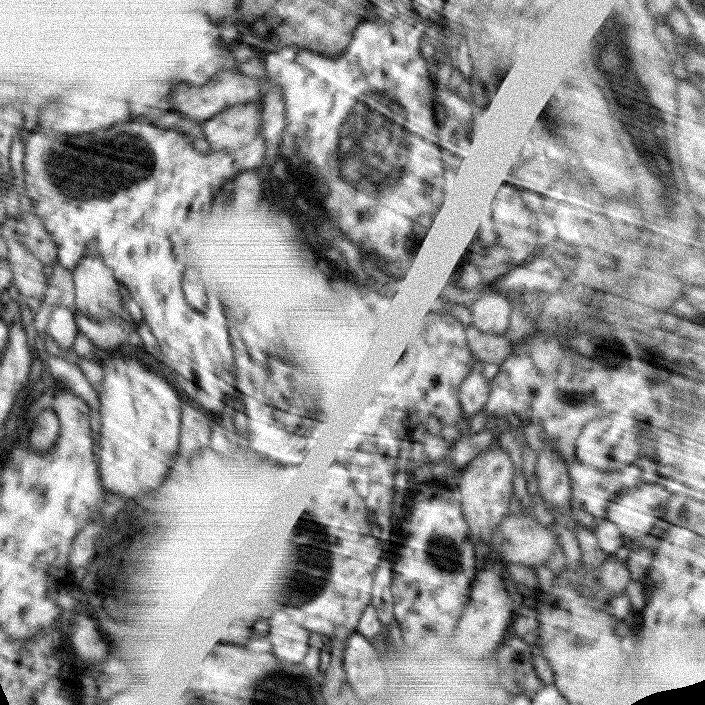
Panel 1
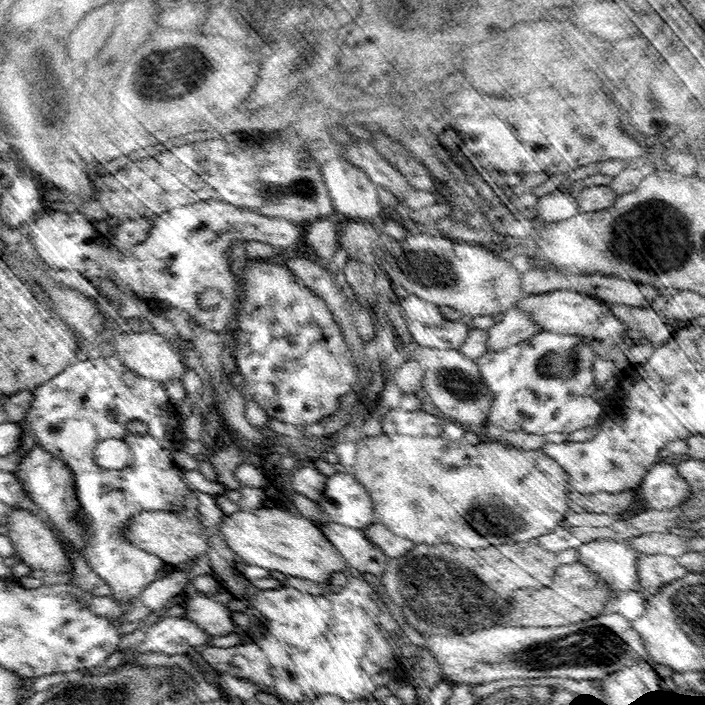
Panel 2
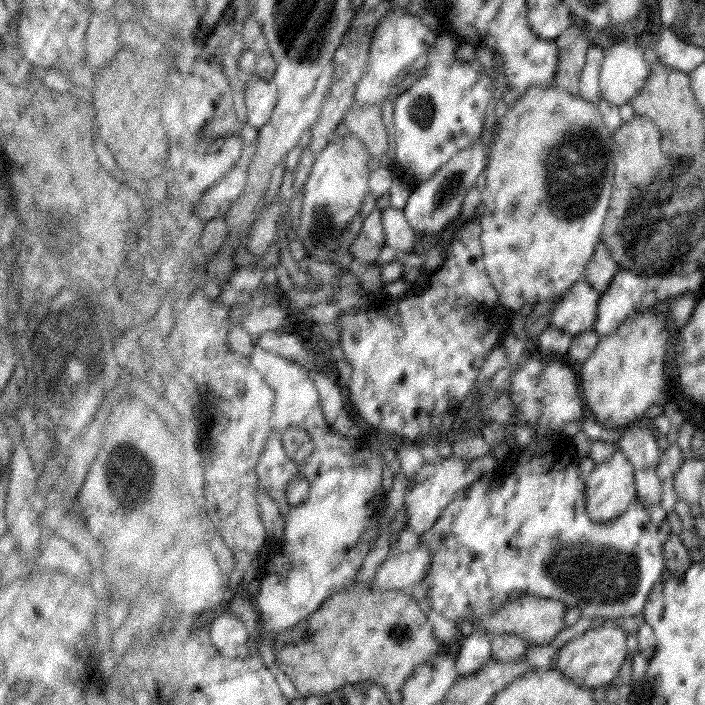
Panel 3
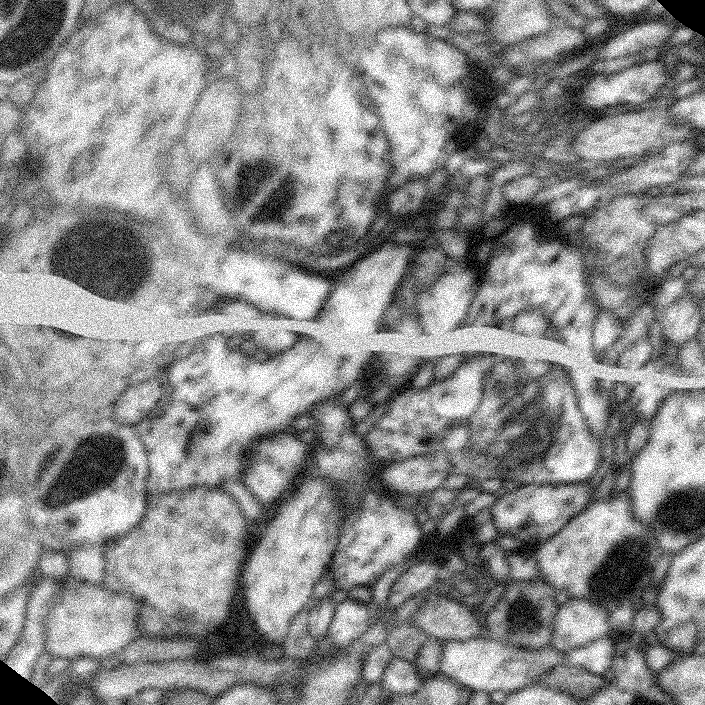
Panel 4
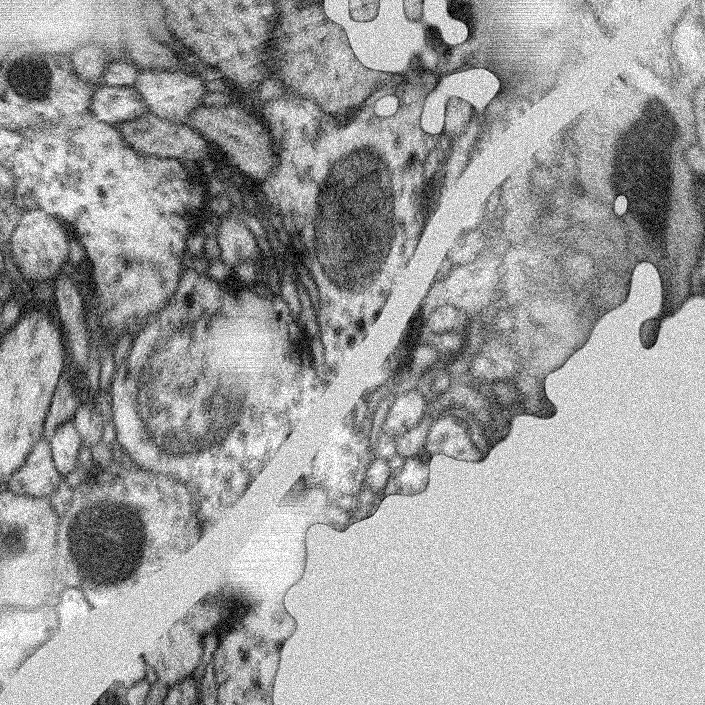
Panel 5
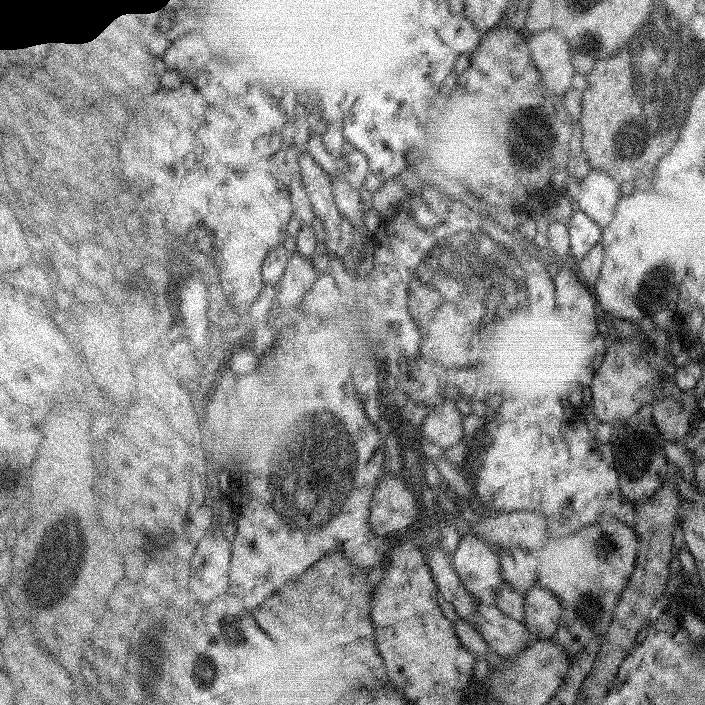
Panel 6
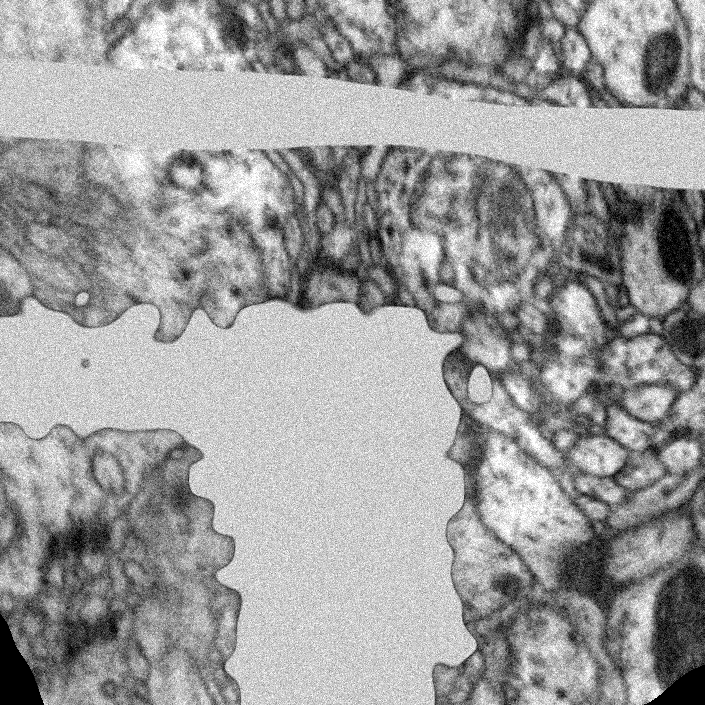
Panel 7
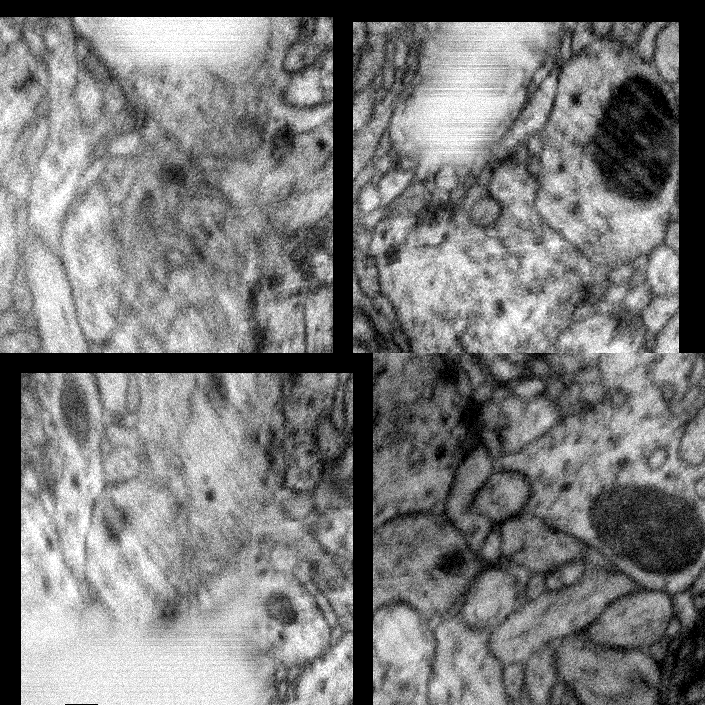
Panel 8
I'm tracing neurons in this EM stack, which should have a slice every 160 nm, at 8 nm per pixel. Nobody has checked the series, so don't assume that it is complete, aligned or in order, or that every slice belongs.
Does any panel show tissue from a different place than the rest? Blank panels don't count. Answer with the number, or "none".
none

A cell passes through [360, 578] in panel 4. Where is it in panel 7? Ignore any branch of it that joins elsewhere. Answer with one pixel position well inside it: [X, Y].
[600, 357]

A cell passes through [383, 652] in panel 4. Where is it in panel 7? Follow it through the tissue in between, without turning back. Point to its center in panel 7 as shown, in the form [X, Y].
[645, 469]

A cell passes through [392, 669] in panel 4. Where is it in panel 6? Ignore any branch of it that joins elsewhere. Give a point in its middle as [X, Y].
[543, 616]

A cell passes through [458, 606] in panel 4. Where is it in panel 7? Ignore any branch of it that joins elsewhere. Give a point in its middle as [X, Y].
[648, 402]

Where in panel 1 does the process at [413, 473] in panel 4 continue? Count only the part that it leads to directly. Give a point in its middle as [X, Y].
[247, 191]

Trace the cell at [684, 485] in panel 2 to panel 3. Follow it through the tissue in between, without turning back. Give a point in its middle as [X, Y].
[549, 15]

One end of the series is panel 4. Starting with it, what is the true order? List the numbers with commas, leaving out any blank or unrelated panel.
4, 7, 6, 5, 1, 8, 3, 2

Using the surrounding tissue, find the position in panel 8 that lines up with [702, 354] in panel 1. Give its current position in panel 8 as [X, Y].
[211, 107]

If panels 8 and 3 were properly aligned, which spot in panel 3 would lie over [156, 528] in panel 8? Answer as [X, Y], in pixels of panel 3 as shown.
[77, 601]

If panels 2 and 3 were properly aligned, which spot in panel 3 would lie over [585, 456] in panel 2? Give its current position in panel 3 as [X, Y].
[521, 84]

